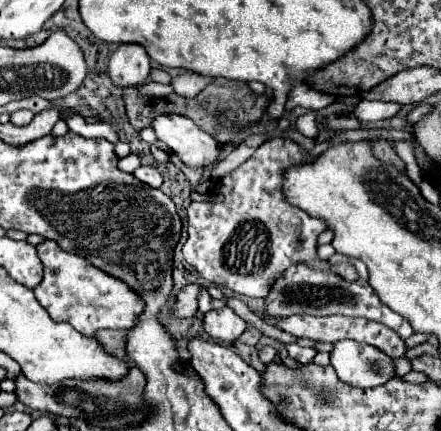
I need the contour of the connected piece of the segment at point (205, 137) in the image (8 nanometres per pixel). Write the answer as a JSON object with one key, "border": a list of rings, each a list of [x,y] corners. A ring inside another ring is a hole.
{"border":[[[158,114],[152,118],[158,142],[168,146],[188,166],[208,166],[222,148],[208,132],[182,114]]]}

